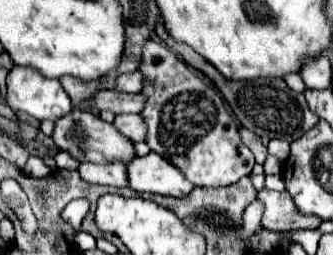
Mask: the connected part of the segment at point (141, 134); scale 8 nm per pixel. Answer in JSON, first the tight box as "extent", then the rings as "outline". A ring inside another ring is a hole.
{"extent":[114,115,146,143],"outline":[[[116,115],[114,119],[114,127],[128,139],[132,139],[134,143],[144,141],[146,137],[146,125],[142,121],[140,115]]]}

